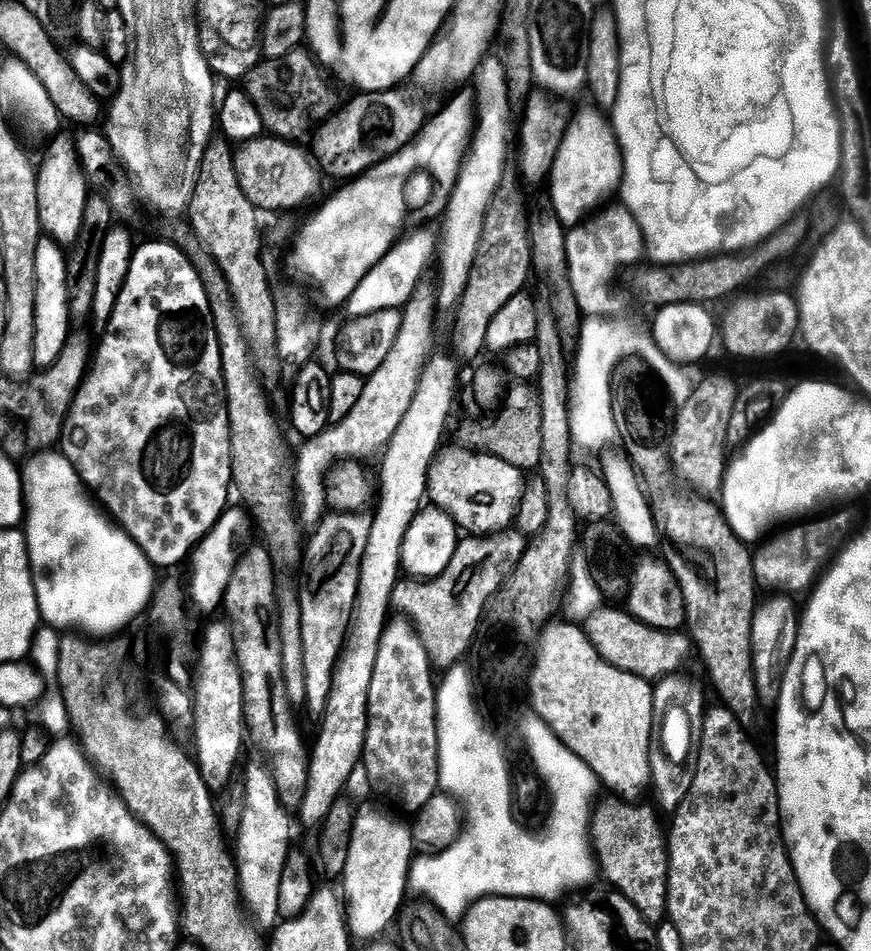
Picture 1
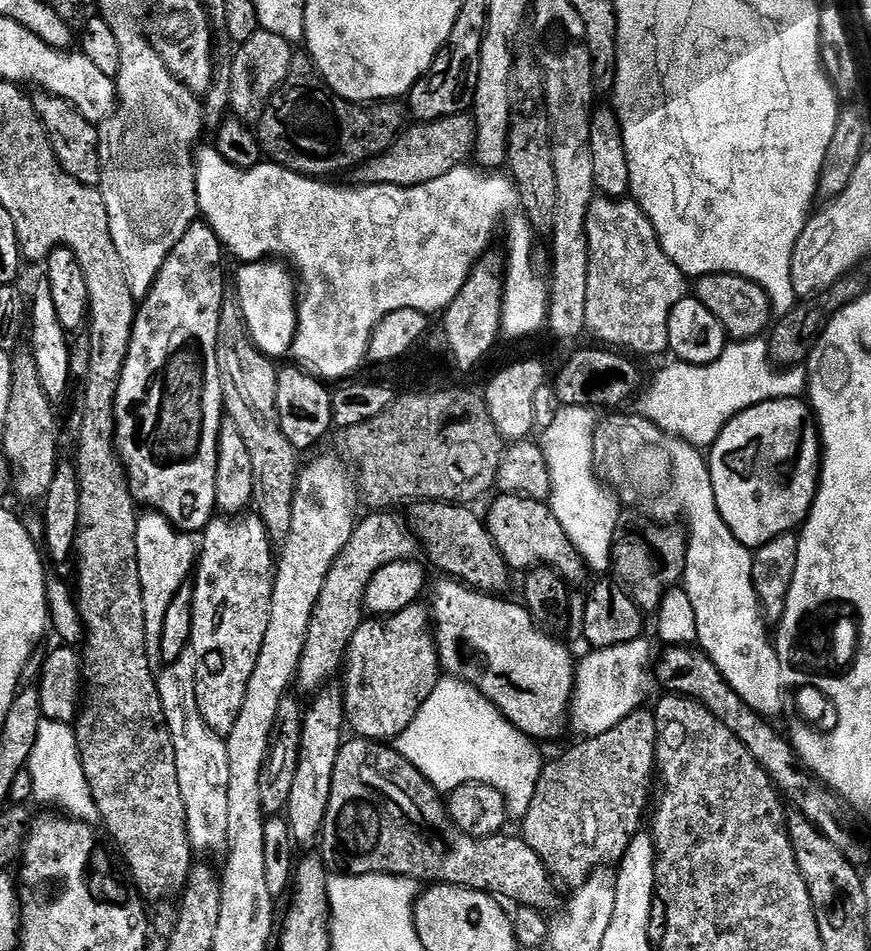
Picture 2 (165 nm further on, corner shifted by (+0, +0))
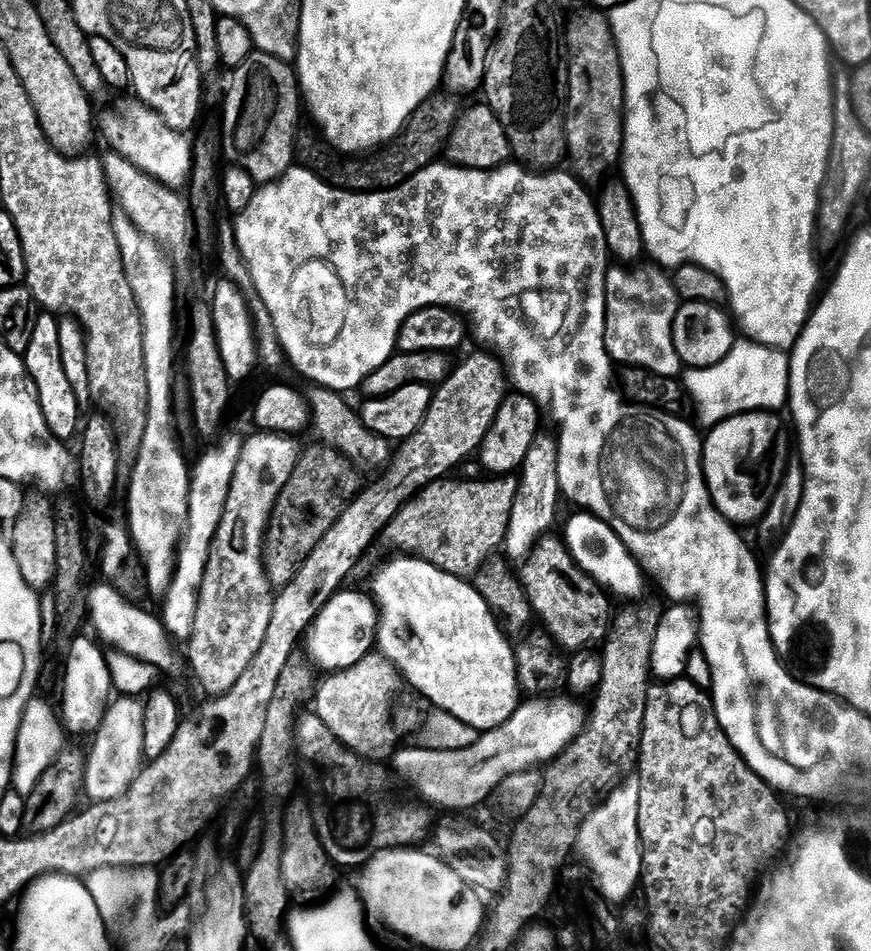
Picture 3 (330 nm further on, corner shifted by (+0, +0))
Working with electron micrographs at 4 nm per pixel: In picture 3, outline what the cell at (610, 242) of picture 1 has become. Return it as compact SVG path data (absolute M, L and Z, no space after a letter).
M618 266L607 269L604 277L606 304L606 346L620 366L645 368L659 376L676 378L682 365L674 346L674 318L682 303L672 277L659 267Z

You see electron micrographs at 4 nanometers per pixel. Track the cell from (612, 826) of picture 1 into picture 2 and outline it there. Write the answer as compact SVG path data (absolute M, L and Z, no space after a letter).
M641 710L638 712L632 712L629 716L626 718L622 718L622 722L618 722L618 726L614 726L614 730L606 730L606 734L598 734L597 736L590 736L584 739L581 739L579 742L580 744L576 744L573 746L572 749L569 750L569 752L564 752L561 754L560 757L557 758L557 760L552 760L543 765L540 769L540 777L538 778L538 782L536 783L536 789L534 790L534 798L530 798L530 808L526 810L526 814L522 818L522 824L524 824L524 832L522 831L522 838L523 840L530 846L530 850L534 850L534 854L538 854L538 858L543 862L543 864L548 867L549 873L557 881L565 880L566 883L572 884L570 886L579 886L584 883L585 880L588 879L588 877L592 874L593 870L599 869L601 866L608 866L604 864L612 864L615 865L621 858L624 857L626 854L626 850L628 849L628 844L633 840L634 837L641 831L640 828L640 819L644 816L644 807L648 804L648 787L652 784L652 772L653 776L654 773L657 771L656 766L656 737L658 733L656 731L656 713L652 710Z

